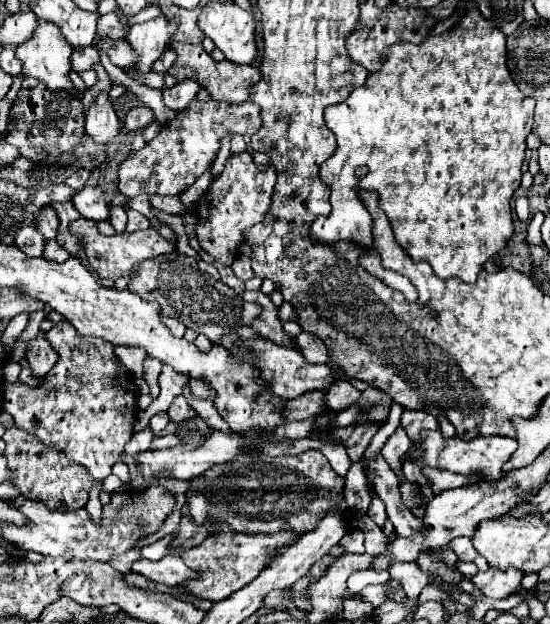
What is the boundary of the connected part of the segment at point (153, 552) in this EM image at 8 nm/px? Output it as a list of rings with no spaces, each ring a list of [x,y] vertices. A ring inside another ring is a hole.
[[[177,531],[172,532],[165,536],[162,539],[157,540],[156,542],[145,546],[141,550],[141,557],[147,558],[152,561],[158,561],[162,559],[164,556],[169,554],[169,544],[171,540],[176,536]]]

